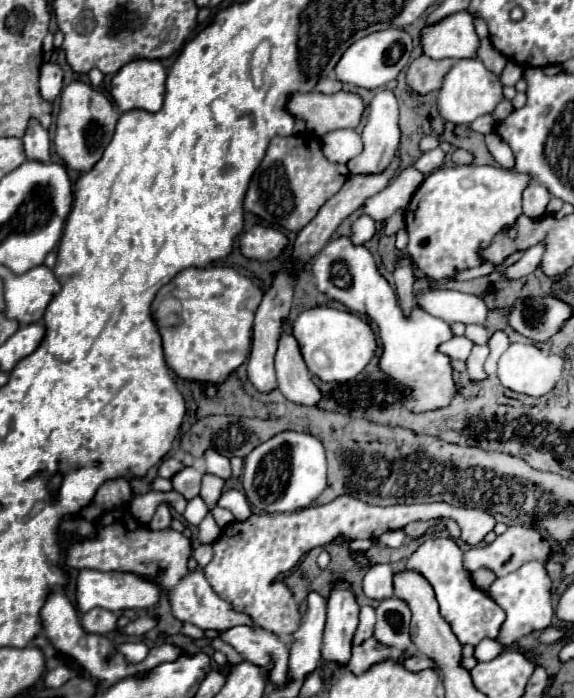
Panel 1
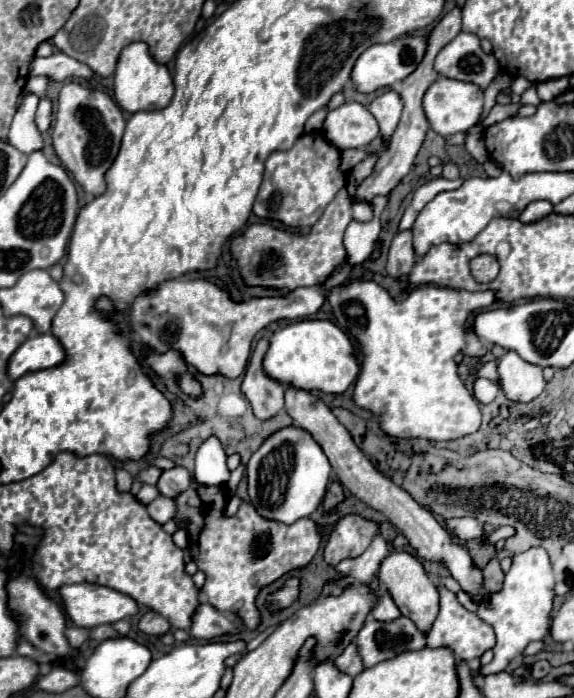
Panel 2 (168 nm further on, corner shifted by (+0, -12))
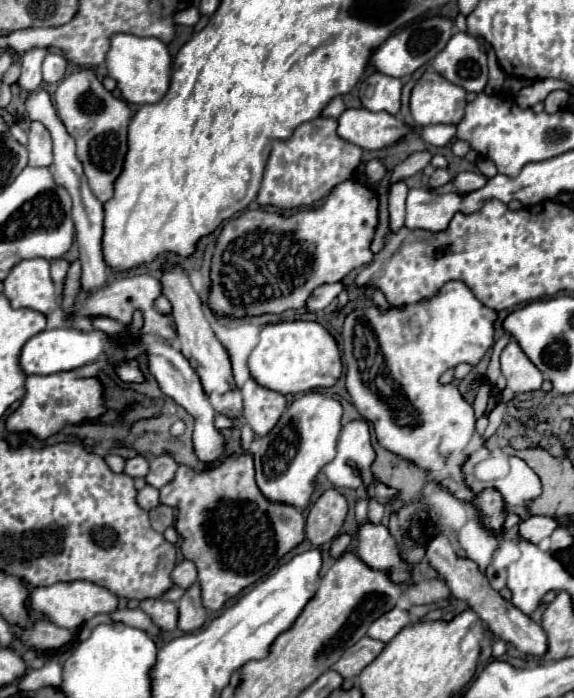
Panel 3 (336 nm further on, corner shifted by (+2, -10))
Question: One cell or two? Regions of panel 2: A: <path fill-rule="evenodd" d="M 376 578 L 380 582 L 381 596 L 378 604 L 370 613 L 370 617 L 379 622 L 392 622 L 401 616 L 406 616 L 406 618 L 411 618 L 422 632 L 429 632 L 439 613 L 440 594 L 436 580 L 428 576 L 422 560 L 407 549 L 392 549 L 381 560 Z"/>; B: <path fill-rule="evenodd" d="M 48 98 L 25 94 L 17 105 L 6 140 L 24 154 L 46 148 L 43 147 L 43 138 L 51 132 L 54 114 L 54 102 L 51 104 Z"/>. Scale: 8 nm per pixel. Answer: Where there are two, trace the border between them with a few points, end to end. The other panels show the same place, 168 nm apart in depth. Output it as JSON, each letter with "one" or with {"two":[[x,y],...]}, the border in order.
{"A":{"two":[[381,592],[385,592],[393,600],[402,615]]},"B":{"two":[[41,97],[36,108],[34,124],[44,134]]}}

